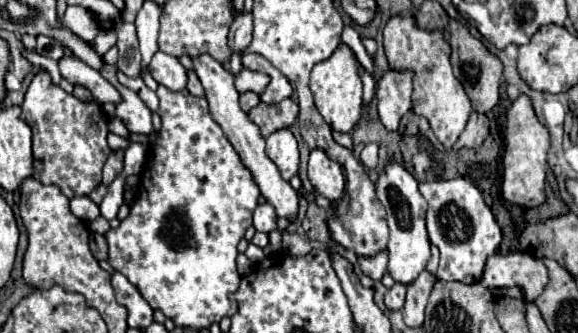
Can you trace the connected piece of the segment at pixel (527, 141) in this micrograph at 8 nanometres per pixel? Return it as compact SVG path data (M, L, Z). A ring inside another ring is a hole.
M519 95L507 111L507 135L503 153L503 197L519 207L537 207L545 201L545 173L547 173L549 131L537 119L531 99Z

